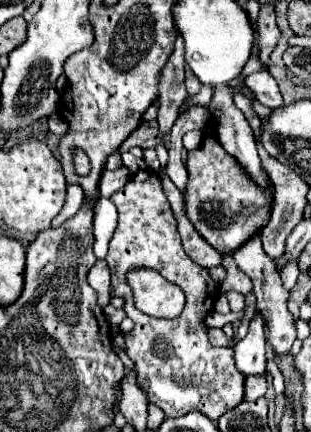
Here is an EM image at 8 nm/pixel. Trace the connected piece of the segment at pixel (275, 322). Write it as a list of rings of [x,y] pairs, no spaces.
[[[255,236],[255,240],[249,240],[249,244],[235,250],[233,258],[235,258],[235,264],[239,266],[239,270],[245,272],[253,280],[253,292],[257,296],[257,308],[263,310],[263,314],[267,318],[267,340],[269,340],[275,356],[277,358],[287,356],[291,350],[291,344],[295,340],[295,318],[287,310],[289,292],[283,288],[281,278],[275,272],[275,262],[261,248],[261,236]]]

